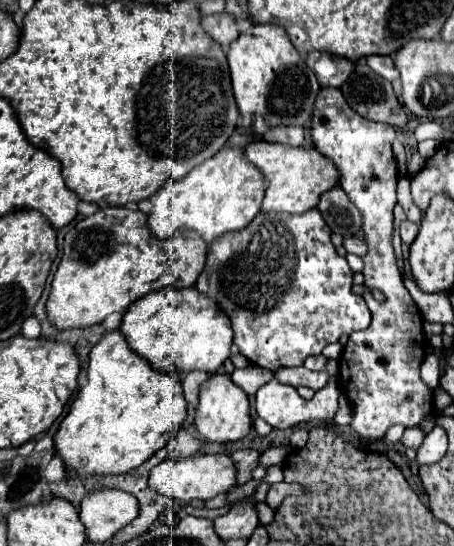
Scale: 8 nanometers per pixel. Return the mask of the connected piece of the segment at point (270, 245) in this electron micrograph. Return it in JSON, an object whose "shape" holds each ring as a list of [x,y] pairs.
{"shape":[[[318,209],[302,215],[258,213],[244,229],[228,231],[210,245],[208,261],[196,281],[196,289],[216,299],[220,309],[230,317],[234,343],[250,363],[270,371],[298,367],[306,357],[320,355],[328,343],[336,343],[342,335],[370,325],[370,311],[364,299],[352,291],[352,269],[346,257],[336,253],[330,235],[332,231]]]}

